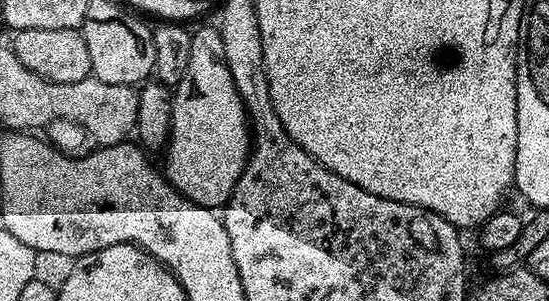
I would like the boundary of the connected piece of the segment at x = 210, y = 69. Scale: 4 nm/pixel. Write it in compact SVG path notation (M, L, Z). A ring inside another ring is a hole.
M215 24L204 25L195 30L190 39L190 64L186 66L186 75L174 86L172 94L172 130L168 144L163 150L164 165L162 172L168 182L183 197L189 197L207 209L219 210L227 205L250 152L250 118L244 109L242 99L230 79L230 71L224 62L222 35Z

